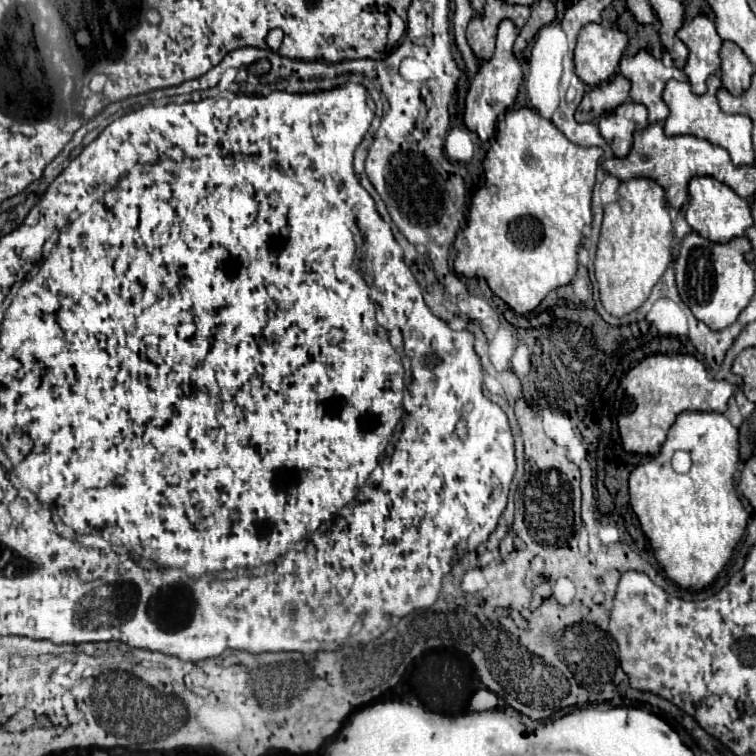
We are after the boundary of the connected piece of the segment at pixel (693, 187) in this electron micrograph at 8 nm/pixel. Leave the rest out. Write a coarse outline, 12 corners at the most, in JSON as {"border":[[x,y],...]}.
{"border":[[694,177],[688,225],[714,243],[742,237],[750,203],[714,177]]}

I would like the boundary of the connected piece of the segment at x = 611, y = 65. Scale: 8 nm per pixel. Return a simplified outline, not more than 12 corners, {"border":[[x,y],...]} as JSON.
{"border":[[584,25],[574,49],[578,79],[592,87],[616,73],[628,35]]}

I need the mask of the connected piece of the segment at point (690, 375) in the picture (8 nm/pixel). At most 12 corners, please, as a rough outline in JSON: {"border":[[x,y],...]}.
{"border":[[650,355],[618,389],[628,453],[656,455],[680,413],[724,413],[736,385]]}

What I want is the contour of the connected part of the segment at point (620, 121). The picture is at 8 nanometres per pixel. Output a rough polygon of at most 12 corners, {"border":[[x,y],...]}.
{"border":[[626,101],[598,119],[600,135],[624,159],[634,131],[648,127],[646,107]]}

